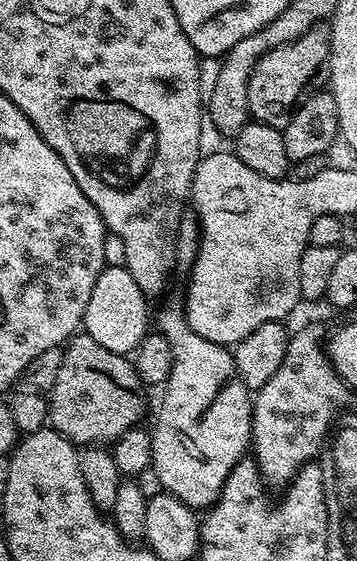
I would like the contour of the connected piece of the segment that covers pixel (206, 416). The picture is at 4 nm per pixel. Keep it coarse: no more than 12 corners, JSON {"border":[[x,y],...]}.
{"border":[[180,296],[153,464],[208,510],[250,452],[253,397],[233,354],[191,331]]}

